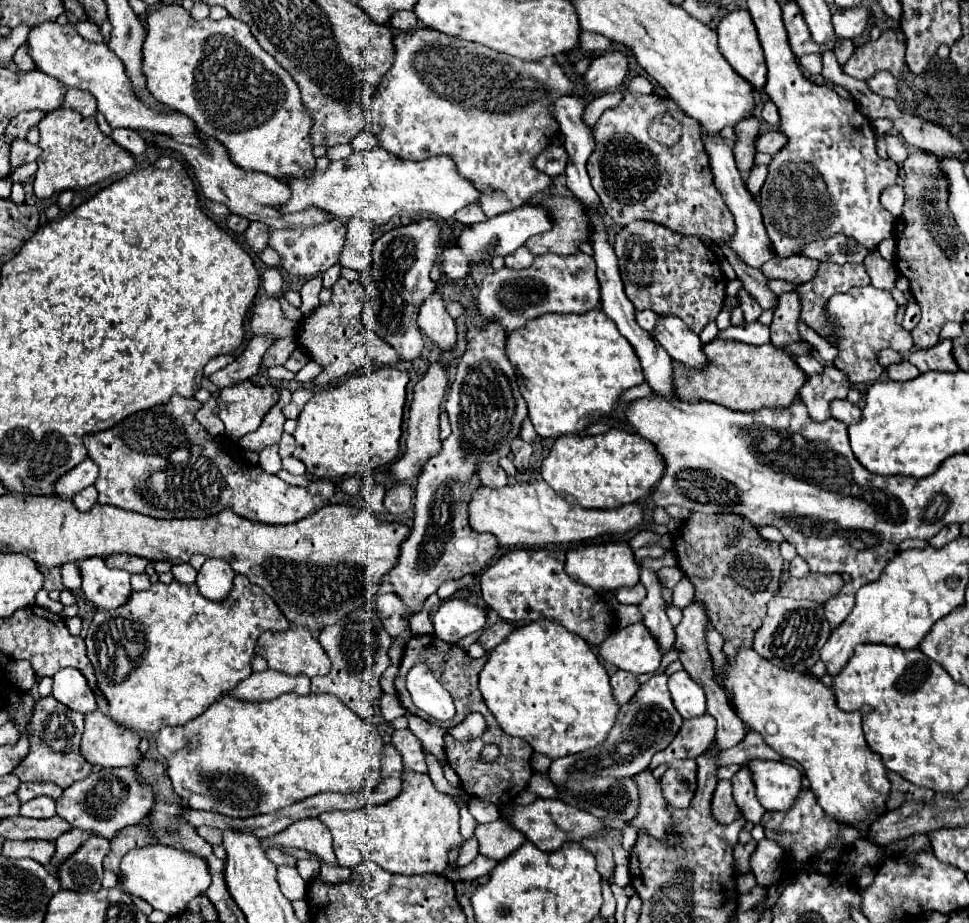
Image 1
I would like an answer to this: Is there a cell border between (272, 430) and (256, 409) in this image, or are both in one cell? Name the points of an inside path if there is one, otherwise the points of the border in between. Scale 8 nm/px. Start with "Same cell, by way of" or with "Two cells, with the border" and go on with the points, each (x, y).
Two cells, with the border (235, 444), (244, 435), (256, 431), (262, 424), (264, 417), (272, 410), (272, 407), (276, 406), (276, 403), (279, 401), (277, 387)

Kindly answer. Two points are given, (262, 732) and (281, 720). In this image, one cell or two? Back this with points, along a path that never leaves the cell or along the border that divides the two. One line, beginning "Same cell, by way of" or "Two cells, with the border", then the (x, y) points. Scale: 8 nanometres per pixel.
Same cell, by way of (273, 727)

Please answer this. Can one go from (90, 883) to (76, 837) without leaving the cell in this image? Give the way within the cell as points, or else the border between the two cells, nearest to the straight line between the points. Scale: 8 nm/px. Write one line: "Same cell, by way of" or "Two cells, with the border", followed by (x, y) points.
Two cells, with the border (57, 877), (57, 868), (63, 862), (66, 862), (75, 853), (75, 850), (80, 848), (88, 839), (97, 836)

